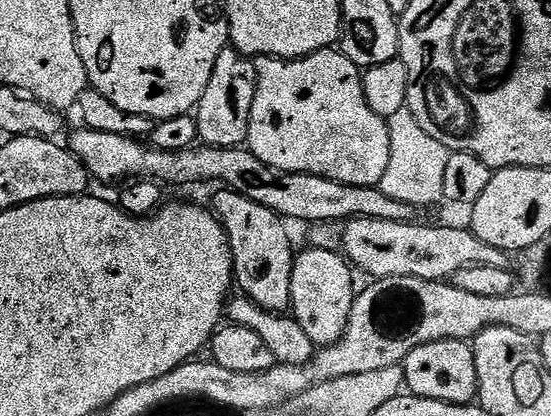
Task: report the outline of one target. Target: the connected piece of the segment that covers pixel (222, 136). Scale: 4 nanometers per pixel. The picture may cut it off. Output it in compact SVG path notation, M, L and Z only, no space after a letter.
M225 48L219 59L215 59L215 71L211 71L207 91L203 91L203 99L199 99L195 110L198 138L214 149L236 149L244 146L249 140L251 103L255 103L256 90L256 64L239 50Z

